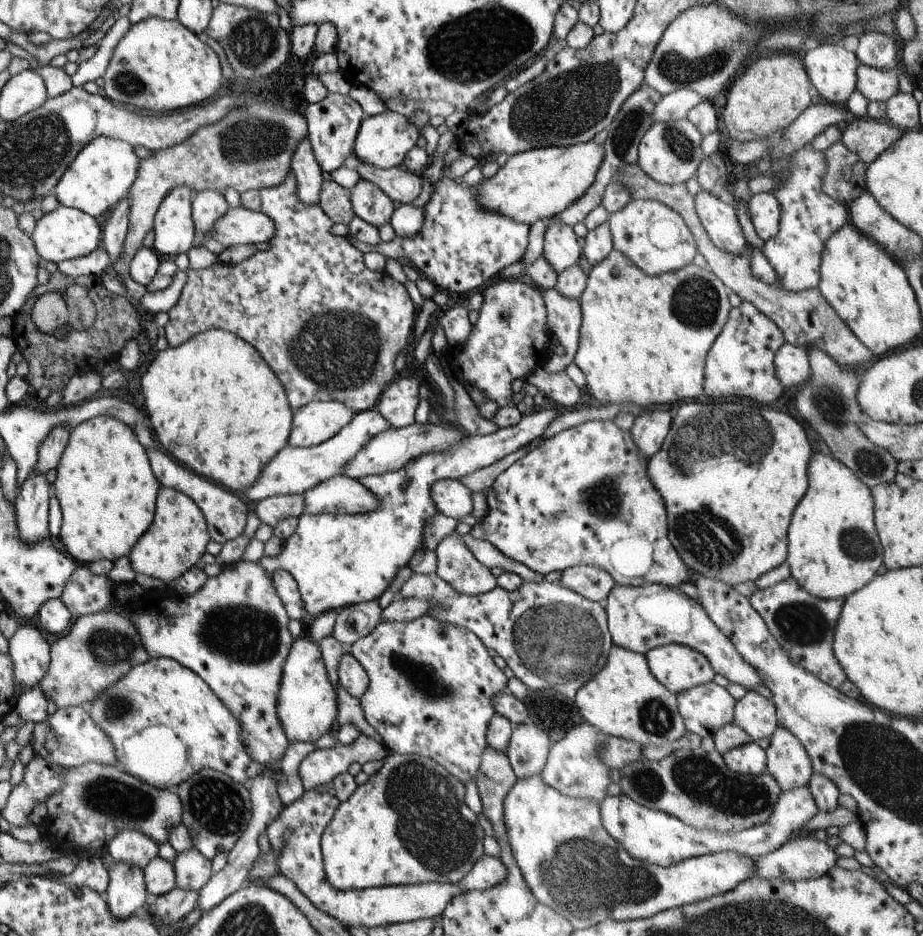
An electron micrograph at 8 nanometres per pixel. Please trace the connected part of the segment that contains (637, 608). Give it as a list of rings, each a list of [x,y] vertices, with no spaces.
[[[614,583],[602,604],[613,645],[643,654],[669,643],[685,645],[703,654],[714,672],[727,678],[729,683],[739,684],[747,691],[762,684],[758,672],[738,655],[731,641],[711,622],[703,607],[677,587],[667,588],[659,583],[636,587]]]

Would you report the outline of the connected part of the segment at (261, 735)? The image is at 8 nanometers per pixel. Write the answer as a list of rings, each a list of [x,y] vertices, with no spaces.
[[[238,561],[221,566],[219,574],[208,579],[188,597],[177,593],[161,594],[142,593],[133,596],[121,604],[114,595],[117,583],[111,582],[106,575],[93,574],[88,565],[77,564],[71,576],[63,585],[60,599],[73,618],[81,615],[109,611],[128,620],[137,631],[140,645],[153,659],[169,657],[181,666],[193,671],[210,691],[227,708],[234,719],[237,719],[245,752],[251,761],[266,765],[281,760],[283,752],[290,742],[284,735],[277,716],[276,702],[280,690],[282,666],[294,639],[288,631],[286,610],[273,586],[272,578],[259,562]]]

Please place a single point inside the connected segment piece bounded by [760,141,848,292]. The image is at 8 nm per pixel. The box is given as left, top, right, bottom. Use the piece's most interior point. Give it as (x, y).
(808, 216)

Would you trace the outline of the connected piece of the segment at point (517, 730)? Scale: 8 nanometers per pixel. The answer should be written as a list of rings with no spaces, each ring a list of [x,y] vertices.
[[[529,721],[513,728],[504,753],[517,779],[540,774],[550,744],[545,732]]]

